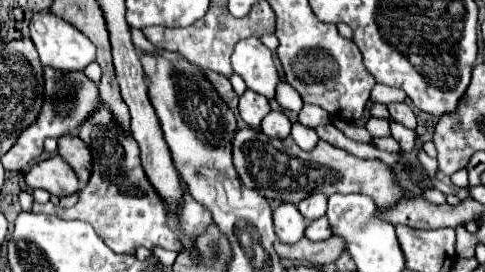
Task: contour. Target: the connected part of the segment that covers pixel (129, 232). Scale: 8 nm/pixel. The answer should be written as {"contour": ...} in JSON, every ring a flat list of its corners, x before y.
{"contour":[[101,102,101,106,79,126,79,138,87,142,91,150,91,178,87,186,79,192,79,202,73,208,59,208,53,202,33,204,31,212,39,214,57,214,65,220,83,220,89,222,99,238,117,254,127,252,133,254,137,246,153,248,161,246,167,250,181,252,183,242,179,236,167,226,169,206,159,198,159,192,153,190,149,178,145,176,139,160,139,146,117,122,111,110]]}

